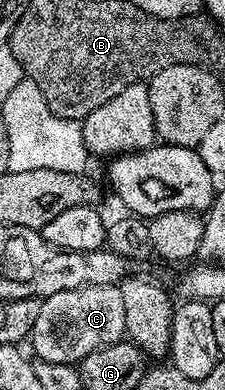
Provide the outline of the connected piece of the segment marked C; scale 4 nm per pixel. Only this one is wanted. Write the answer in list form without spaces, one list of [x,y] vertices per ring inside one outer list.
[[[120,285],[84,286],[71,288],[71,292],[55,292],[55,296],[42,301],[31,343],[40,361],[71,366],[81,363],[91,352],[120,342],[125,337],[125,313]]]

